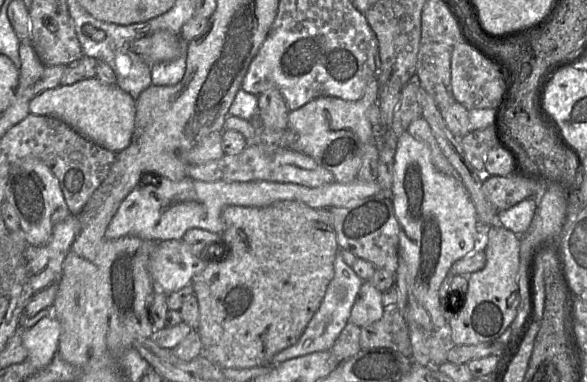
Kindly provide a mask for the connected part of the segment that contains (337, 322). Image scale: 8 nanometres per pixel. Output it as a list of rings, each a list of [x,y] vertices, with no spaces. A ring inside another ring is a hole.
[[[339,249],[334,262],[334,277],[326,289],[319,309],[309,321],[297,343],[275,355],[271,364],[279,364],[315,352],[330,351],[336,339],[349,322],[352,306],[362,284],[363,280],[354,272],[352,267],[344,261],[341,249]]]

